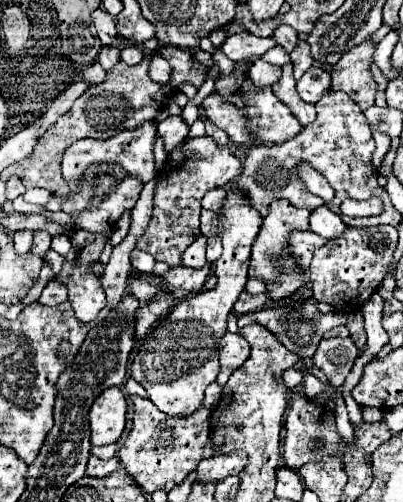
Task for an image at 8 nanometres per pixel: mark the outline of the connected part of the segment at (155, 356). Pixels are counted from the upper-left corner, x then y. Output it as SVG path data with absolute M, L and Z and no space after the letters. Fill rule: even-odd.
M238 188L226 190L226 198L218 216L218 236L222 238L224 252L216 260L216 288L180 300L168 316L160 318L140 346L140 354L146 354L150 360L134 360L130 370L132 378L140 382L148 392L150 402L158 406L158 410L174 416L186 416L198 410L202 406L206 386L212 384L218 376L220 362L216 354L220 348L220 340L226 334L226 316L244 290L244 284L248 280L250 250L262 226L260 212L254 210L252 204L248 204L246 194Z

